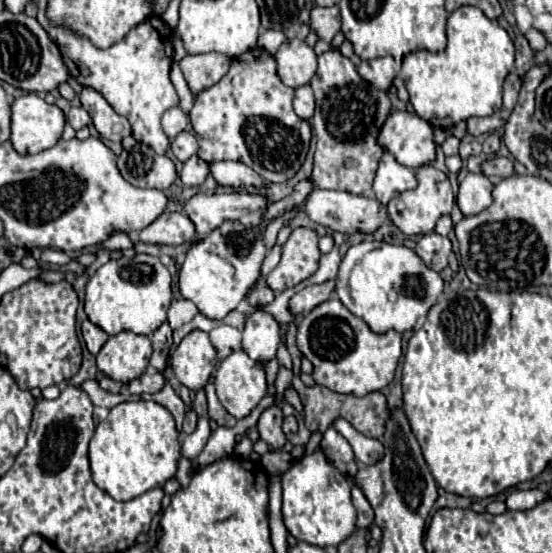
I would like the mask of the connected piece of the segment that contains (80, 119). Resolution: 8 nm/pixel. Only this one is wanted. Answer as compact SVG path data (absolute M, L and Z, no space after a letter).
M72 107L66 119L68 119L68 123L70 123L74 129L82 129L82 127L92 125L90 115L88 115L88 113L86 113L86 109L82 109L82 107Z

